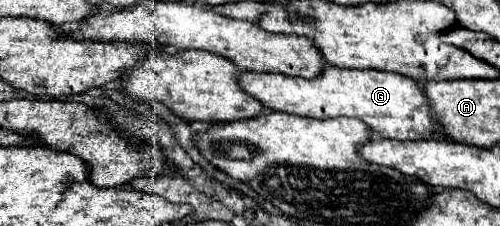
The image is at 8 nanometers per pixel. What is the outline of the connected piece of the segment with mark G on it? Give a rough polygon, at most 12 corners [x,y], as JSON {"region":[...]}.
{"region":[[328,65],[314,79],[244,71],[270,111],[356,117],[382,137],[440,137],[410,77]]}

